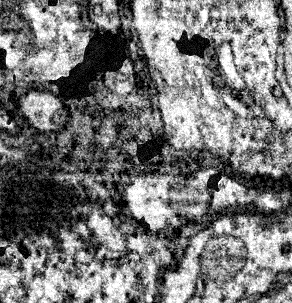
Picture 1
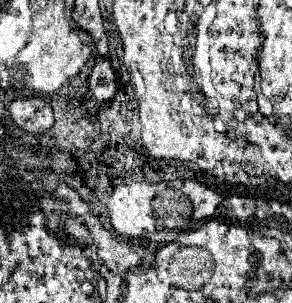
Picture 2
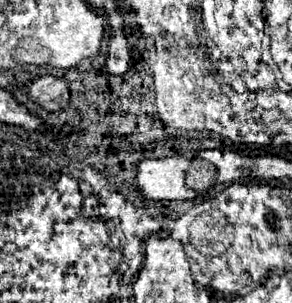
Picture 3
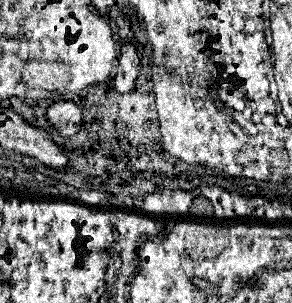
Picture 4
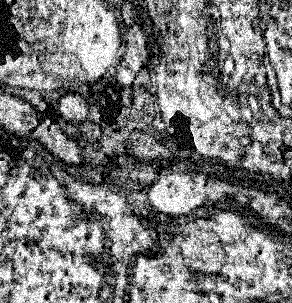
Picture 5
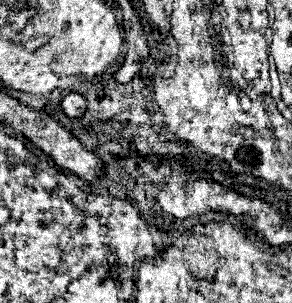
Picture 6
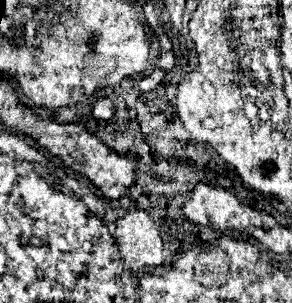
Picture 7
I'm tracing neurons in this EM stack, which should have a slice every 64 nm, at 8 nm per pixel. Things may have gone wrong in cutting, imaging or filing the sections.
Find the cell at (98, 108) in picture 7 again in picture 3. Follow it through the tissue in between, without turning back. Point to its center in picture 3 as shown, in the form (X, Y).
(53, 93)

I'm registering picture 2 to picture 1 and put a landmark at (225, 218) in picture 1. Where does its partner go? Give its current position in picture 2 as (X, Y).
(196, 228)

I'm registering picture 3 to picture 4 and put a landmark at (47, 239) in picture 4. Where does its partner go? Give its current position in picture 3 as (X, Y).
(48, 242)

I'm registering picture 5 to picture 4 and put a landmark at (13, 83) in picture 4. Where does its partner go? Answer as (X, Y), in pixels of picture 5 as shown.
(21, 71)

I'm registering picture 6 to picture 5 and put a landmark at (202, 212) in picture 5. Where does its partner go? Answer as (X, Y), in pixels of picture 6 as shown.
(202, 213)

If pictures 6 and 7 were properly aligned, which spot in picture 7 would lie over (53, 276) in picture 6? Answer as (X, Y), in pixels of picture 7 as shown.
(67, 277)

